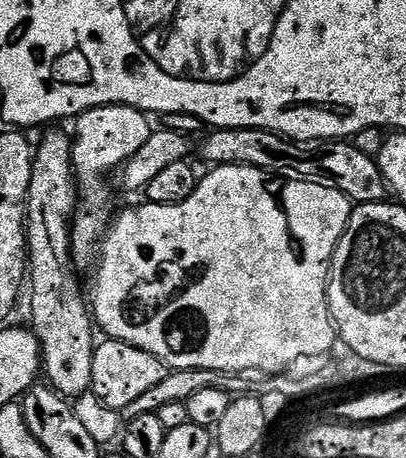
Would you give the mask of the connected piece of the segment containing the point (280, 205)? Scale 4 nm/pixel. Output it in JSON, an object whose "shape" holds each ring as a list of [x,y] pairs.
{"shape":[[[215,167],[208,171],[211,172],[200,178],[195,192],[177,205],[144,202],[143,207],[131,207],[116,219],[114,216],[97,255],[99,268],[95,271],[93,319],[98,330],[103,330],[102,334],[108,339],[120,339],[137,349],[145,349],[145,353],[153,353],[153,357],[176,371],[224,371],[230,375],[251,371],[283,373],[300,359],[326,356],[327,350],[337,343],[335,322],[327,304],[327,280],[331,273],[331,259],[351,221],[352,200],[322,181],[307,183],[304,179],[292,179],[256,167]]]}

